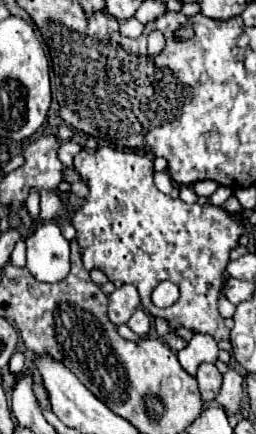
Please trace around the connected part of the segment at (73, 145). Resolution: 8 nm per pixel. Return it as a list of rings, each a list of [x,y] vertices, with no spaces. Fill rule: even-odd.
[[[64,140],[62,146],[60,146],[60,160],[70,168],[72,166],[72,158],[82,150],[82,146],[78,142],[72,142],[72,140]]]

